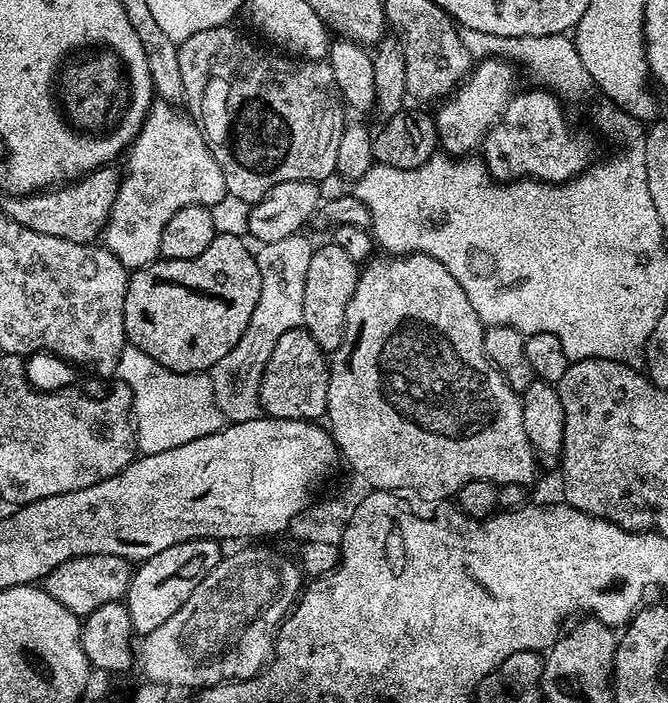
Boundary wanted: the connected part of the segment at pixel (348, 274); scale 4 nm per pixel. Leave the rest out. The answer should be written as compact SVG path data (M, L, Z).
M325 242L313 251L305 276L305 294L302 297L302 327L318 342L325 354L338 350L344 337L346 322L346 306L350 306L350 298L354 298L354 290L358 286L361 269L342 250L342 246Z

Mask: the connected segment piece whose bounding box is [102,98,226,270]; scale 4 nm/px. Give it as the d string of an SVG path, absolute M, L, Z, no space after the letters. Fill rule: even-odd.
M153 99L148 107L144 125L140 127L140 133L126 152L128 169L123 169L118 198L114 198L114 210L110 214L107 226L104 227L102 244L114 253L124 268L129 270L145 268L160 256L162 230L166 230L166 222L170 222L170 218L174 218L174 214L178 214L182 206L216 206L216 203L226 196L222 170L218 162L214 162L214 154L210 154L206 137L200 132L197 121L180 111L179 107L162 99Z

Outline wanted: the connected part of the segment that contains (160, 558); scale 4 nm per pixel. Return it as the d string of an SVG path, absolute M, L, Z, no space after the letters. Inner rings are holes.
M215 538L183 540L181 544L170 546L170 550L162 550L162 554L154 554L154 558L143 561L133 571L126 597L133 633L147 634L158 630L158 626L162 626L162 622L166 622L166 618L190 598L200 579L218 566L222 559L220 548L221 541Z

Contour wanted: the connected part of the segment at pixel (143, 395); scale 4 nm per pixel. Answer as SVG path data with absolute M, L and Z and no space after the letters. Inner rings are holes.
M126 346L115 375L119 383L130 386L132 391L134 435L137 449L143 455L162 454L162 450L186 446L186 442L194 442L194 438L206 438L206 434L214 434L225 427L226 419L215 400L214 386L208 374L171 372L154 362L150 354Z

